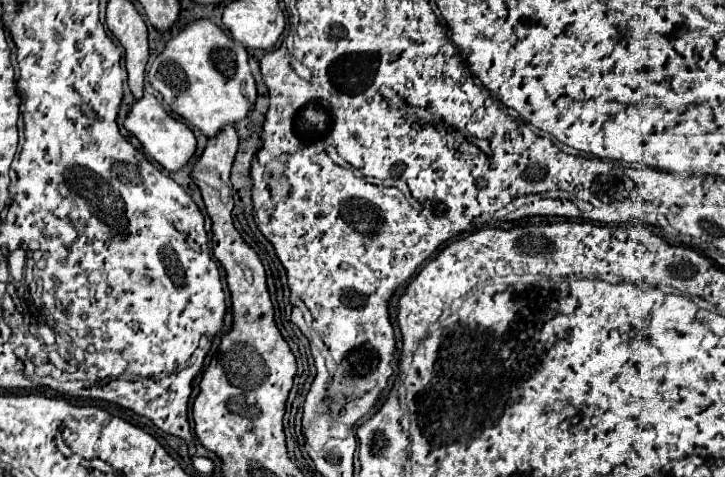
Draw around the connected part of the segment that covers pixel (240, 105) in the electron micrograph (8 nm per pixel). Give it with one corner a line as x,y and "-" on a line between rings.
200,19
186,25
186,29
182,29
174,39
170,39
166,49
152,61
148,75
152,87
164,97
164,101
172,107
172,111
178,113
188,123
192,123
194,127
198,127
206,137
218,135
226,125
244,121
248,113
254,109
258,97
246,49
208,19

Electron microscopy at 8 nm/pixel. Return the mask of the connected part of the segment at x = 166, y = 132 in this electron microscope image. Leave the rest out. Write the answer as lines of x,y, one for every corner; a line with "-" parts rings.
144,93
144,97
134,103
134,107
130,109
124,121
124,127
142,143
144,153
148,157
152,157
158,165
162,165
170,173
180,171
196,153
194,133
182,121
176,121
174,117
170,117
152,93

